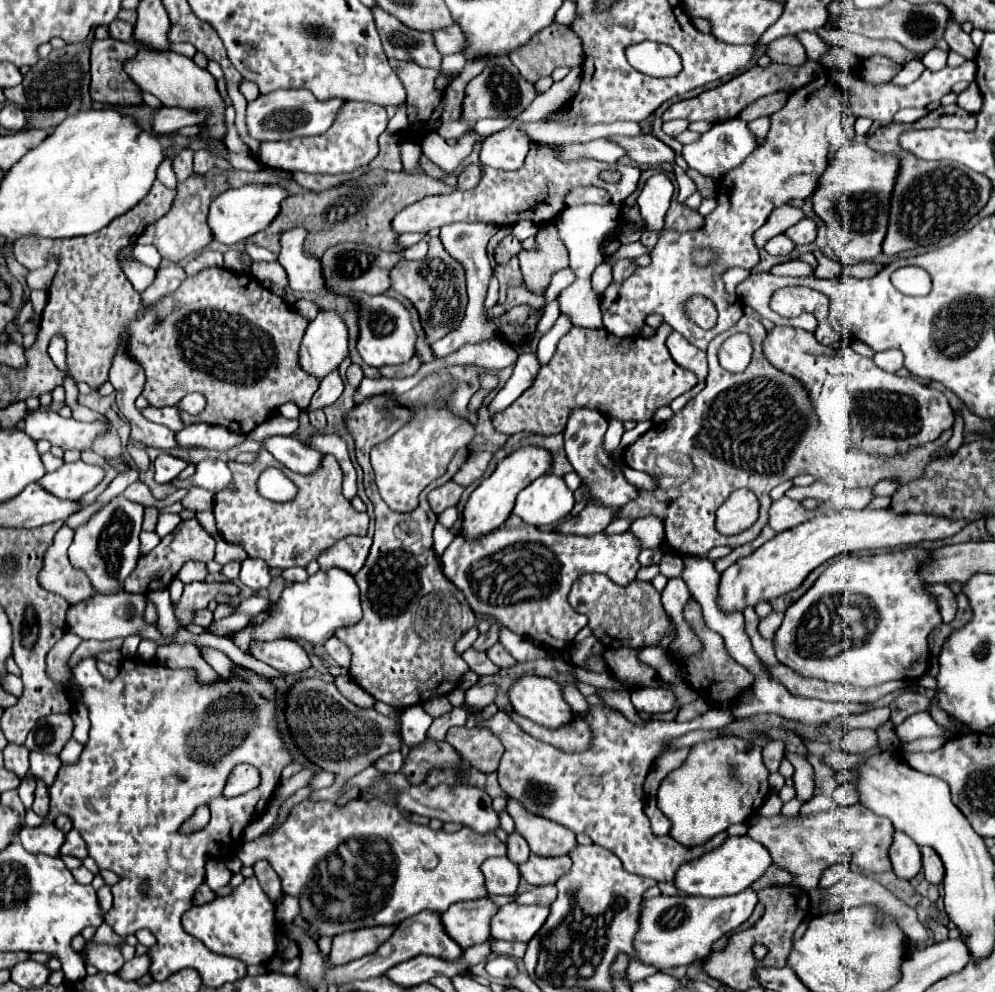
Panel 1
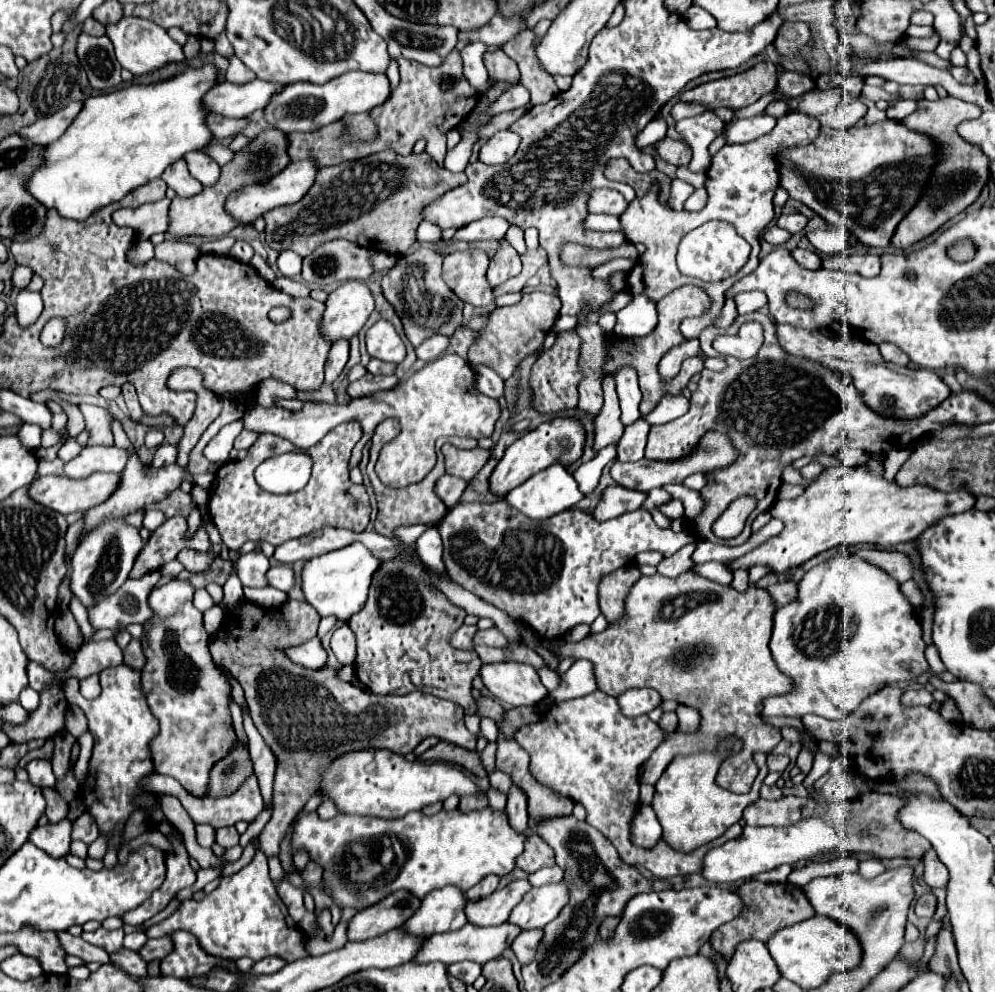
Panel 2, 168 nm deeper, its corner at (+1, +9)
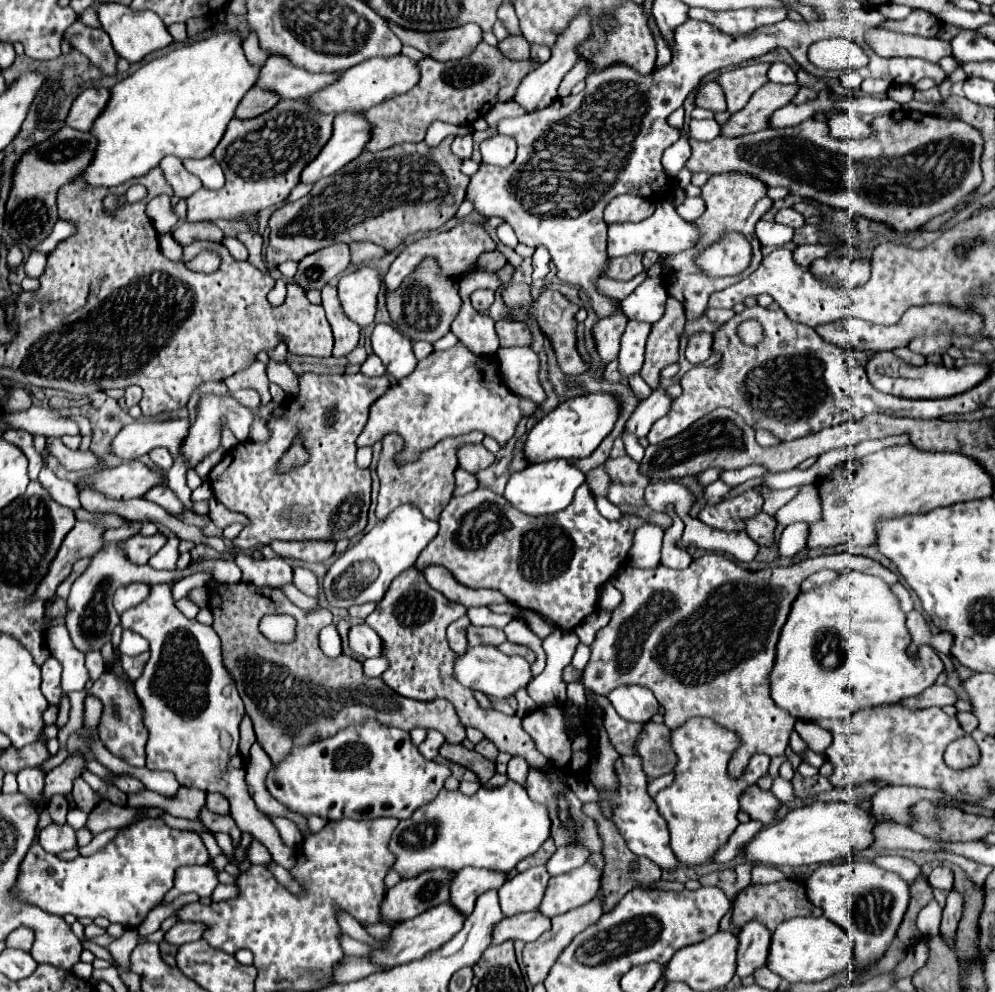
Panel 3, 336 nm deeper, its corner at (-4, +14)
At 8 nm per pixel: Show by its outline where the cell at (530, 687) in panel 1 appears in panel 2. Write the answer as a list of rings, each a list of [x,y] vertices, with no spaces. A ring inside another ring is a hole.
[[[491,663],[483,665],[479,675],[493,697],[517,707],[537,707],[549,691],[539,679],[539,673],[525,663]]]

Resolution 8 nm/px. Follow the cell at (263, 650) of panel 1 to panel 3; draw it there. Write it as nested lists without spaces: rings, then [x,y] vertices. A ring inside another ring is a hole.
[[[334,624],[322,628],[322,632],[320,632],[320,648],[330,658],[336,658],[336,656],[342,654],[342,640],[340,640],[340,634],[338,634]]]

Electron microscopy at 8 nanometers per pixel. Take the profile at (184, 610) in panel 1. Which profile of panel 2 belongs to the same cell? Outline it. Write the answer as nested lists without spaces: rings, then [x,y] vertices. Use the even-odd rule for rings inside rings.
[[[173,579],[151,591],[149,605],[155,609],[155,617],[145,631],[143,651],[147,651],[147,665],[141,669],[141,677],[151,711],[161,725],[159,735],[151,741],[151,757],[157,773],[171,775],[191,795],[203,797],[211,765],[231,751],[235,731],[227,703],[231,685],[211,659],[203,613],[193,605],[193,593],[193,585],[181,579]]]

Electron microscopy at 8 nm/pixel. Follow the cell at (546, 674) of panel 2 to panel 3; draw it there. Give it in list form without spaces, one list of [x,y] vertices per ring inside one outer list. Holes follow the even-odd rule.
[[[512,620],[512,624],[508,624],[508,626],[504,628],[504,634],[506,634],[506,638],[508,638],[510,642],[528,646],[530,650],[536,652],[538,660],[536,660],[536,664],[532,666],[532,676],[536,678],[536,676],[544,670],[544,664],[546,664],[546,660],[544,660],[544,650],[540,648],[542,640],[540,640],[524,622],[520,622],[520,620]]]

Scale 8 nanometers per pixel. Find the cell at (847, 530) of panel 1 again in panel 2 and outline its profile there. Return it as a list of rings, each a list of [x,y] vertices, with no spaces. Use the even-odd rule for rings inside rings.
[[[829,467],[819,479],[805,489],[805,493],[791,501],[775,501],[769,509],[773,517],[783,517],[785,529],[749,551],[747,555],[725,563],[727,569],[751,569],[755,565],[769,567],[771,573],[787,573],[811,557],[833,549],[837,545],[857,545],[873,543],[881,547],[891,547],[917,539],[925,529],[933,527],[937,521],[965,513],[975,505],[975,497],[963,489],[943,493],[931,487],[899,487],[887,483],[883,477],[873,477],[865,467]]]

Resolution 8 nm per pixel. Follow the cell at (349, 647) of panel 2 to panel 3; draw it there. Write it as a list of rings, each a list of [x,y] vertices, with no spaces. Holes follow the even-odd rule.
[[[358,624],[350,628],[350,648],[364,658],[384,656],[382,640],[372,628],[368,628],[368,624]]]

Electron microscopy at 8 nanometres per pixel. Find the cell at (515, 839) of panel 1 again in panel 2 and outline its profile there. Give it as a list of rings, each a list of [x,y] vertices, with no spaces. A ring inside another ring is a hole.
[[[511,787],[509,797],[507,797],[507,819],[509,825],[517,831],[517,833],[525,833],[527,827],[527,797],[523,797],[523,793],[519,793],[519,789]]]

